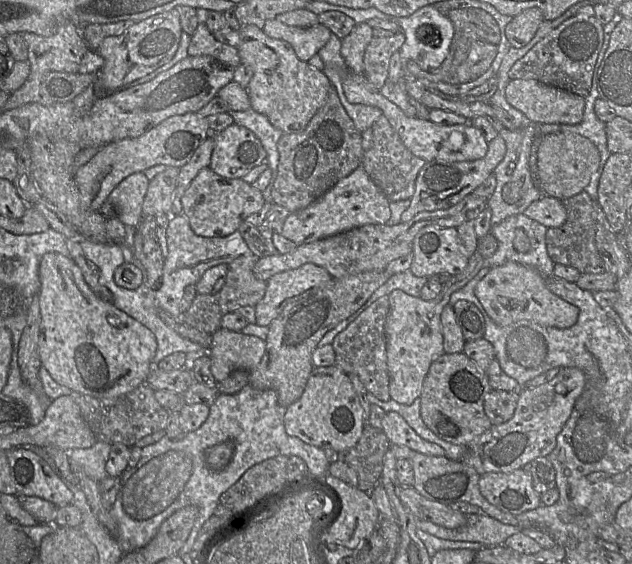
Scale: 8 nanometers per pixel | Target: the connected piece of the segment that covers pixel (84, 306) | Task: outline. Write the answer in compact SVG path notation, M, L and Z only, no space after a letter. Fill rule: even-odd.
M59 253L45 254L39 264L39 308L40 308L40 328L38 340L38 352L41 360L41 366L45 367L51 377L60 385L70 388L72 391L81 392L97 398L115 398L126 394L138 386L146 384L146 379L153 366L153 358L157 350L157 341L155 335L143 324L133 319L125 312L116 308L111 301L99 296L86 283L80 267L69 256L64 256Z

